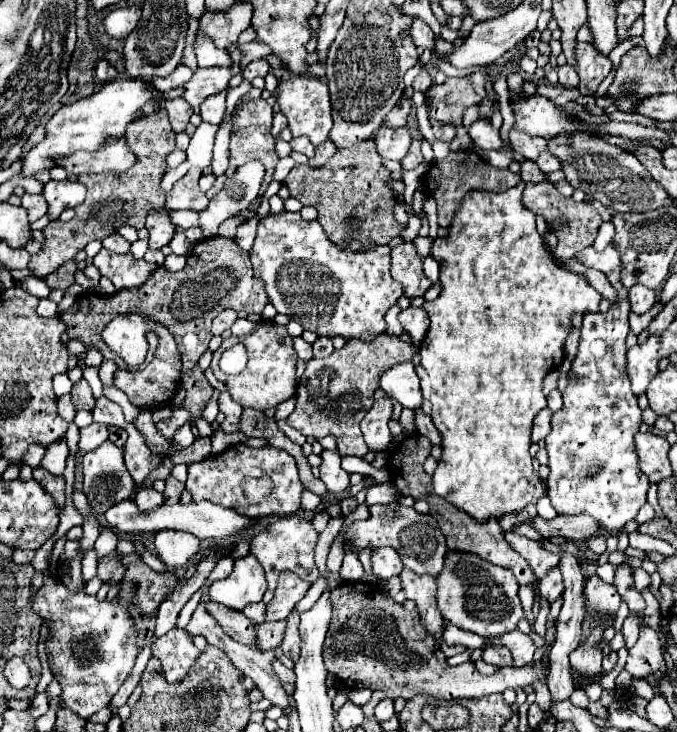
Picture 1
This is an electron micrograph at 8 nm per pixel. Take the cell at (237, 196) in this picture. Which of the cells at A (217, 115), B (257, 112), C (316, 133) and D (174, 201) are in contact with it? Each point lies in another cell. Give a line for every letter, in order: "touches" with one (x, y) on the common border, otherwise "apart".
A: apart
B: touches (264, 174)
C: apart
D: touches (205, 207)

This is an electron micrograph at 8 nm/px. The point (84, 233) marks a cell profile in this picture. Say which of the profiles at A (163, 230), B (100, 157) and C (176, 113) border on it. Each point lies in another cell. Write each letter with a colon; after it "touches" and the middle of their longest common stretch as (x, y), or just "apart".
A: touches (148, 212)
B: touches (116, 171)
C: touches (168, 119)

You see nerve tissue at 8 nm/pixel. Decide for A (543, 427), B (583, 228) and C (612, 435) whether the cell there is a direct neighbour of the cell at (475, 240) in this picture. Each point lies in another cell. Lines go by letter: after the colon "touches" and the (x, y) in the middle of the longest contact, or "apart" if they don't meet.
A: touches (532, 423)
B: touches (522, 202)
C: touches (591, 312)

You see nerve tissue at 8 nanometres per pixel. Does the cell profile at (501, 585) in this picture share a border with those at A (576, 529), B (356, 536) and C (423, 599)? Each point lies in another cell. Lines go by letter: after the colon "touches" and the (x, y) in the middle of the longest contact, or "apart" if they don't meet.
A: apart
B: touches (443, 565)
C: touches (436, 601)

